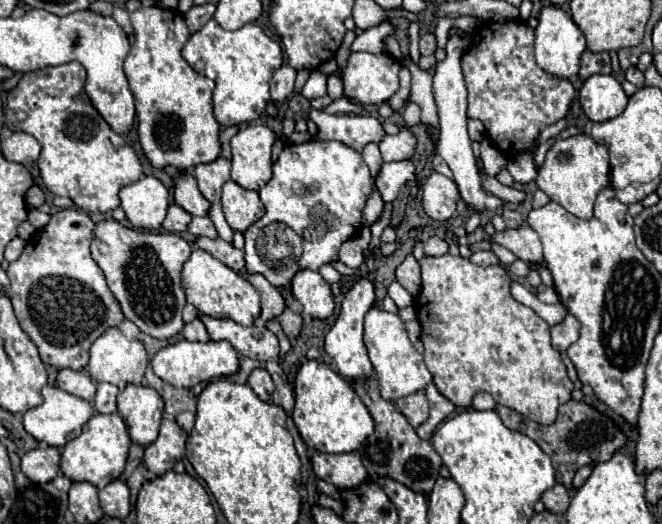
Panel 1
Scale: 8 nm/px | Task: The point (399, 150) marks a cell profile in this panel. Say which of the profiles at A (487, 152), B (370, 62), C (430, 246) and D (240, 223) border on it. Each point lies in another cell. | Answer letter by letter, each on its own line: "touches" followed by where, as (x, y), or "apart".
A: apart
B: apart
C: apart
D: apart

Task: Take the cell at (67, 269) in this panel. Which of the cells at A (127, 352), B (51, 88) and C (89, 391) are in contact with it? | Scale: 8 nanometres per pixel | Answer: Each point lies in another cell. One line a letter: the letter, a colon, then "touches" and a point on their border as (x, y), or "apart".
A: touches (95, 340)
B: touches (81, 209)
C: touches (71, 369)

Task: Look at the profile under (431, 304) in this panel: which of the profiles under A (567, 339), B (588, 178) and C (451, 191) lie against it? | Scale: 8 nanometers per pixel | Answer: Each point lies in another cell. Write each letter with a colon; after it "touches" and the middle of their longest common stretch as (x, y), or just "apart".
A: touches (551, 341)
B: apart
C: apart

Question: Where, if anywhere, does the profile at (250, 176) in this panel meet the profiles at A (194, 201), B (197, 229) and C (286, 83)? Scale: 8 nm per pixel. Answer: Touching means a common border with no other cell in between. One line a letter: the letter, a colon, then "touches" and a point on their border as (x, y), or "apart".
A: apart
B: apart
C: apart

